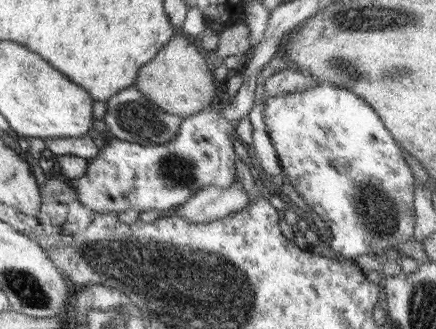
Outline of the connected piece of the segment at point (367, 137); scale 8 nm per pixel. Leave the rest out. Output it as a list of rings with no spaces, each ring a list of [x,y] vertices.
[[[327,83],[287,95],[267,96],[263,115],[282,172],[301,199],[325,222],[333,251],[355,261],[368,253],[385,256],[385,250],[396,250],[414,239],[415,177],[400,145],[367,102],[344,87]]]

